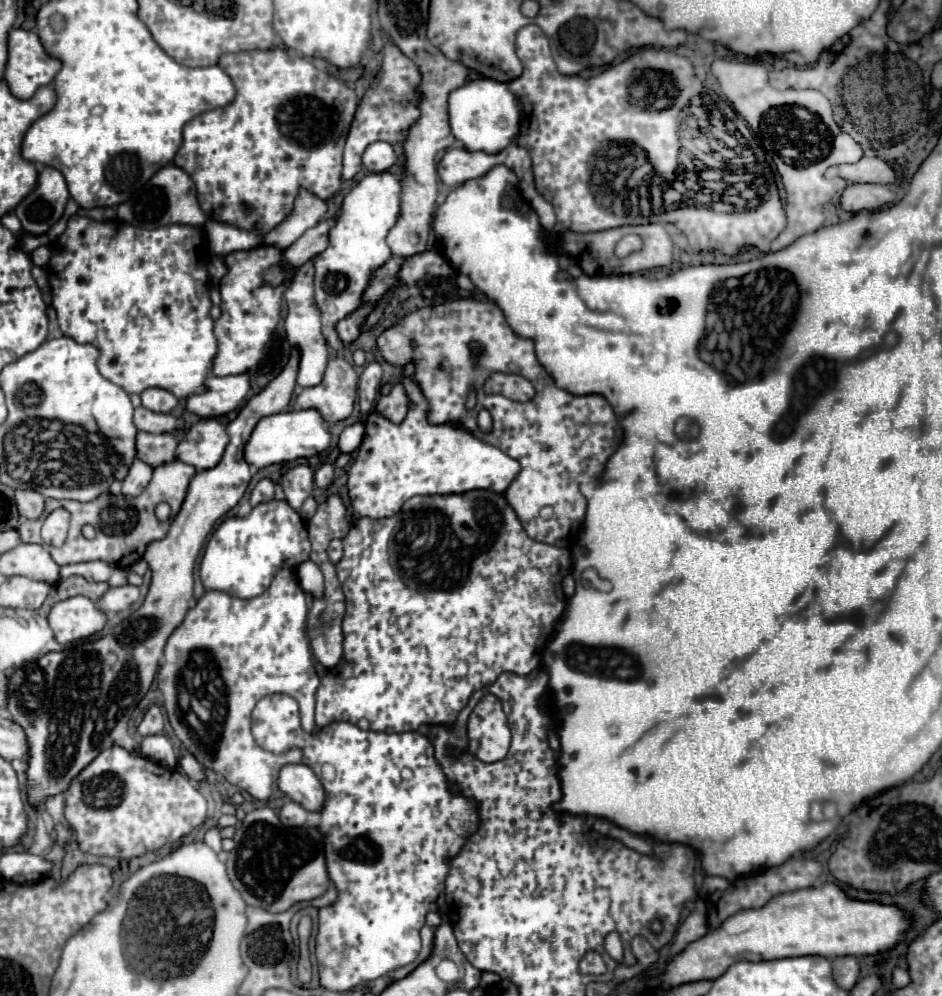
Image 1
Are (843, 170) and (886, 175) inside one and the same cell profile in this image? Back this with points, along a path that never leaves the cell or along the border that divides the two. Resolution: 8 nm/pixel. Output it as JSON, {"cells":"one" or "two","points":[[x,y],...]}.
{"cells":"one","points":[[864,173]]}

